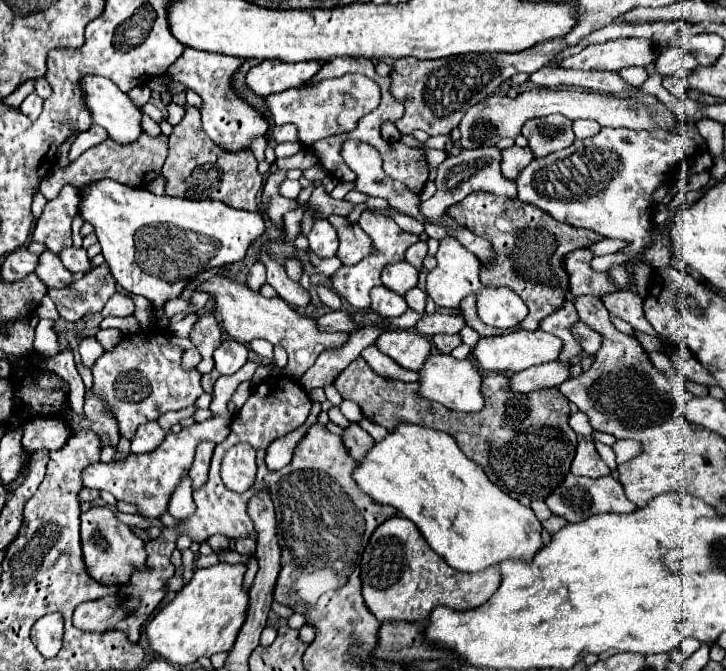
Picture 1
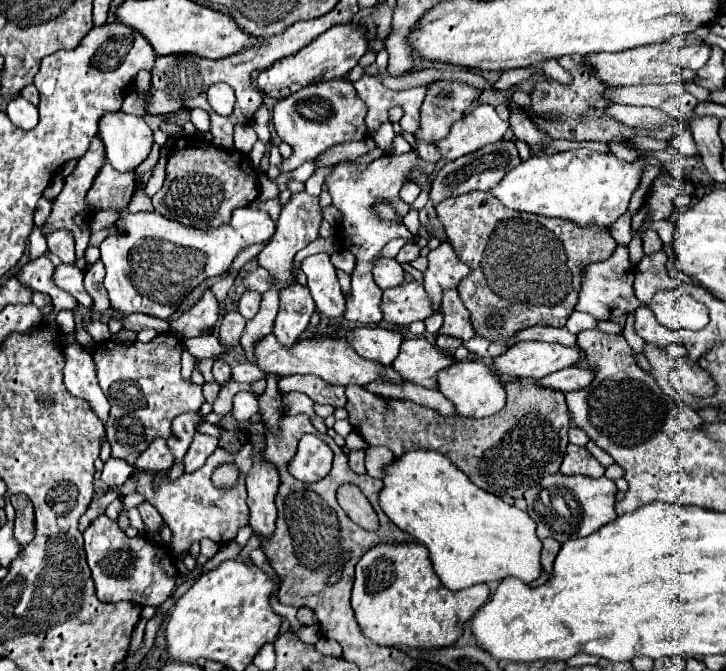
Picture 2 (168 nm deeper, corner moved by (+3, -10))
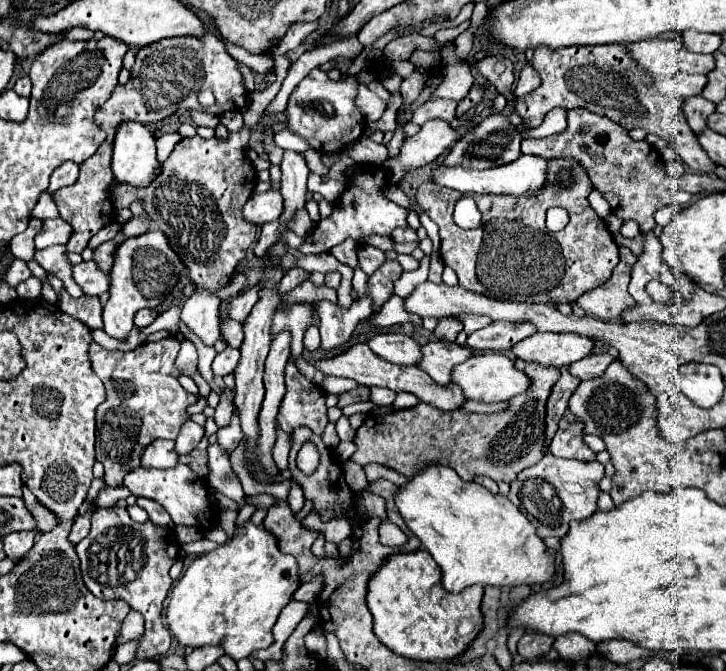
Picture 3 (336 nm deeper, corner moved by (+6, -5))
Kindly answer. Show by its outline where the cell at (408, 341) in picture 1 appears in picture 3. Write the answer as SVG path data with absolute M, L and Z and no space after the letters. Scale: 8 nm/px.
M427 342L421 346L421 352L423 360L419 368L425 370L439 384L449 384L453 368L473 356L471 348L449 342Z

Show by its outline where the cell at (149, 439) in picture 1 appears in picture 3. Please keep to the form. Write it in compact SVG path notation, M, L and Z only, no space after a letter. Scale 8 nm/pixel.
M157 440L145 448L141 462L145 468L173 468L177 458L173 440Z

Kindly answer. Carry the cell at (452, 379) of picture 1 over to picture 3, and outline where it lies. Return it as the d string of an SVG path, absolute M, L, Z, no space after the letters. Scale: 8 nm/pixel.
M485 352L471 356L469 360L461 362L453 370L453 382L459 384L465 390L465 396L469 400L481 400L481 402L501 402L501 400L511 400L517 394L523 394L529 390L531 380L527 374L515 368L513 360L507 358L501 352Z

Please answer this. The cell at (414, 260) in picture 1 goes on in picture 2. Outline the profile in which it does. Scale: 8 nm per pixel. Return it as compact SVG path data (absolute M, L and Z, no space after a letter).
M408 243L408 245L404 245L402 249L400 249L400 253L396 255L396 261L398 263L412 263L414 259L418 259L420 257L420 247L416 245L416 243Z

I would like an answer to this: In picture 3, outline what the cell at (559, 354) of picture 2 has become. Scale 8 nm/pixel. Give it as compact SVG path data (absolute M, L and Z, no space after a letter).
M533 334L521 340L513 352L517 358L527 362L539 362L545 366L561 368L565 364L573 364L585 356L589 356L595 348L595 342L587 336L579 334Z

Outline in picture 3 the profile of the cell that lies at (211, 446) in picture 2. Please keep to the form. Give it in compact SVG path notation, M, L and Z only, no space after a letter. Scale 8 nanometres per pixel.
M187 420L183 426L181 426L181 432L177 436L177 454L189 454L197 444L199 440L203 438L203 426L195 424L193 420Z

